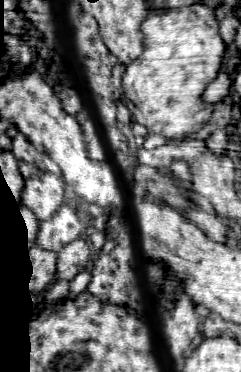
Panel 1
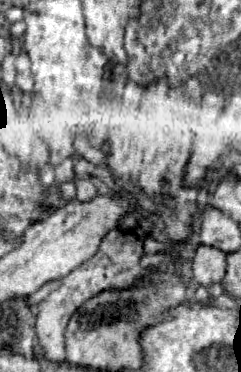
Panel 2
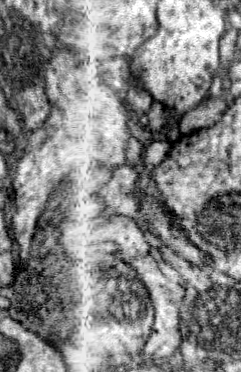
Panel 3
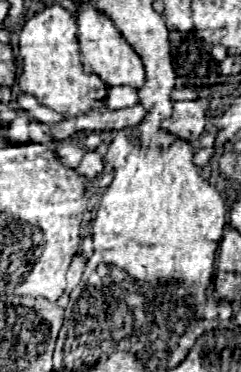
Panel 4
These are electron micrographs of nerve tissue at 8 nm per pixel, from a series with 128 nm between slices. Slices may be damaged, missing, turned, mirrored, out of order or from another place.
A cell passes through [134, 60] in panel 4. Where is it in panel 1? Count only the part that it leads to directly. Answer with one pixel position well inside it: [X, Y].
[118, 7]

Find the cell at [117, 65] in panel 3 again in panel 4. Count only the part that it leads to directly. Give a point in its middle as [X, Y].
[126, 97]

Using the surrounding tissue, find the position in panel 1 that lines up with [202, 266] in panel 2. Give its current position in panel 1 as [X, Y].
[74, 268]

